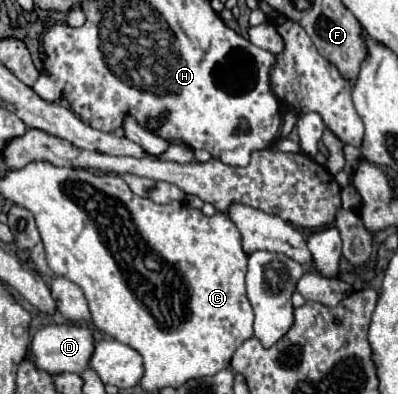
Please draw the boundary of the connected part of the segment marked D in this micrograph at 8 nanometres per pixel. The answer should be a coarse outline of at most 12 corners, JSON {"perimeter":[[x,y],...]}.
{"perimeter":[[47,325],[33,337],[37,367],[81,373],[95,351],[93,329]]}

